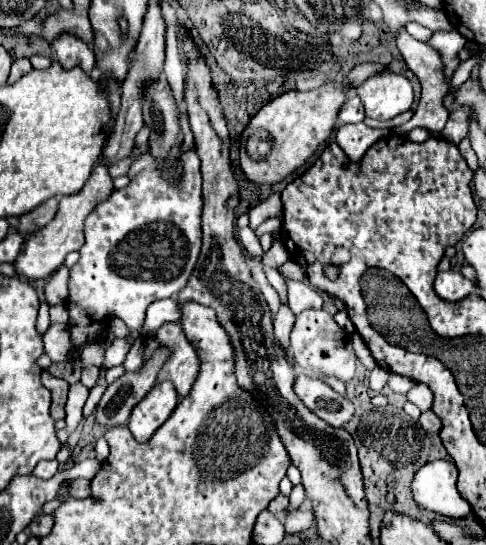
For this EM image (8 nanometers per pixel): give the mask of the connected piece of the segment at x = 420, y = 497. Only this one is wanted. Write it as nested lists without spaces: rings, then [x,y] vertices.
[[[434,460],[424,464],[412,482],[412,496],[418,506],[450,518],[470,514],[470,504],[456,488],[458,468],[448,460]]]

